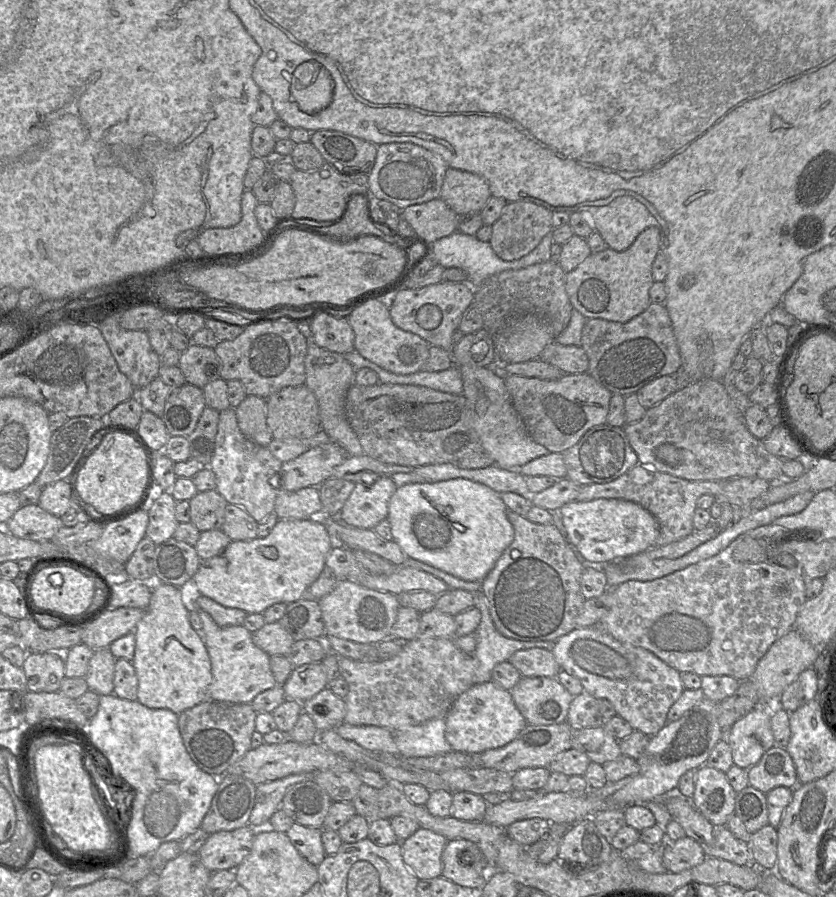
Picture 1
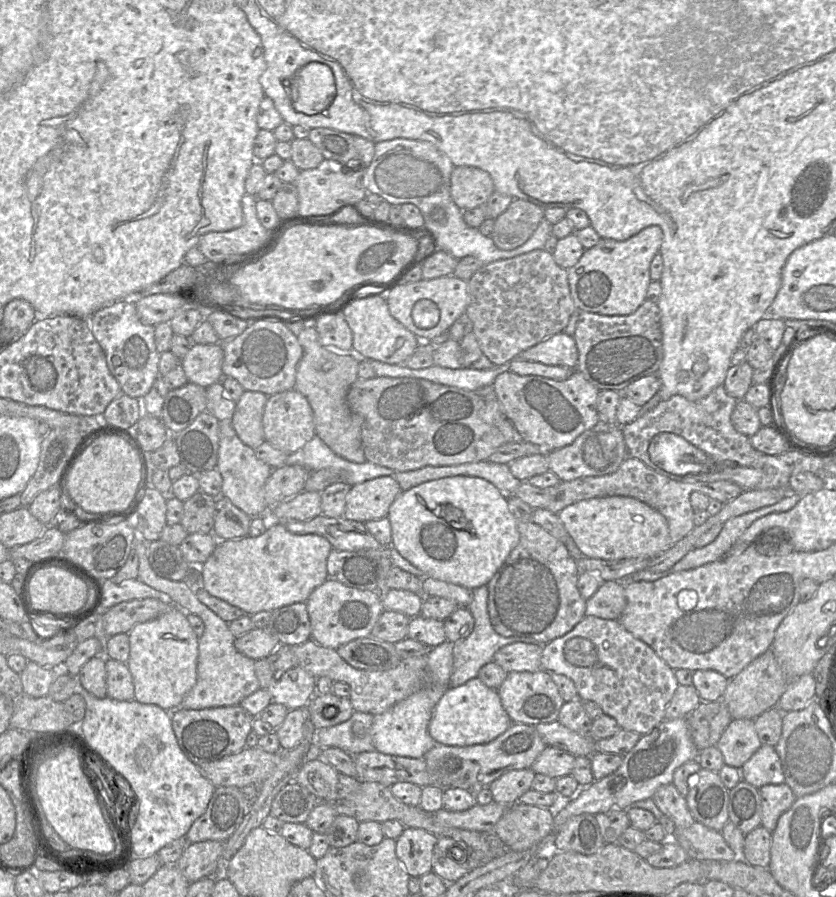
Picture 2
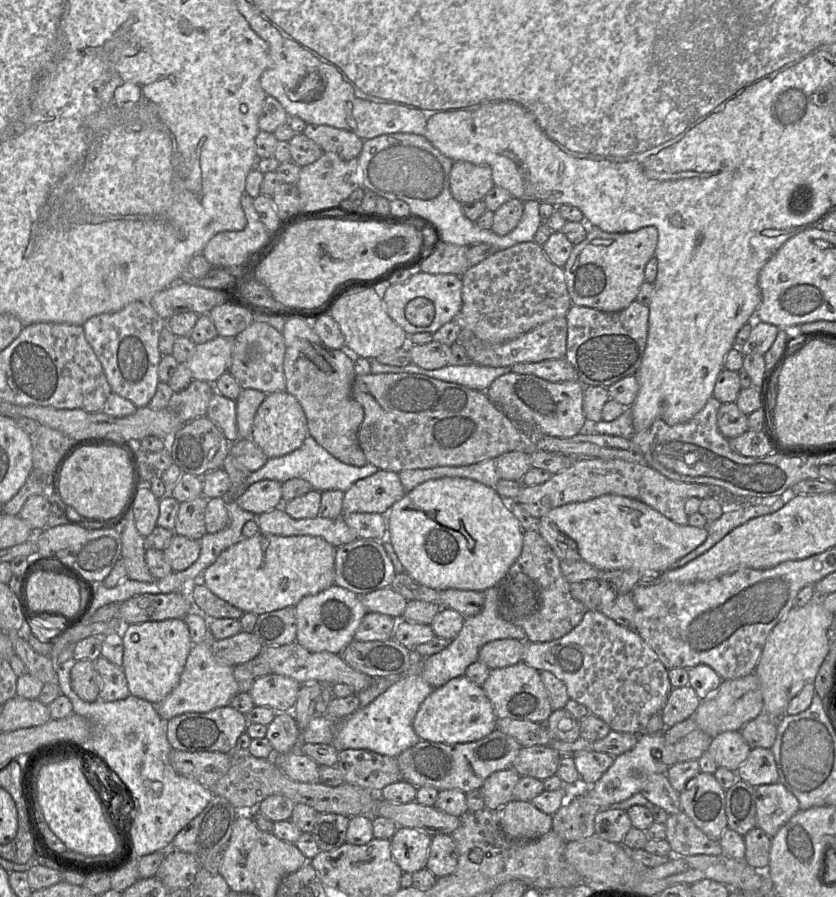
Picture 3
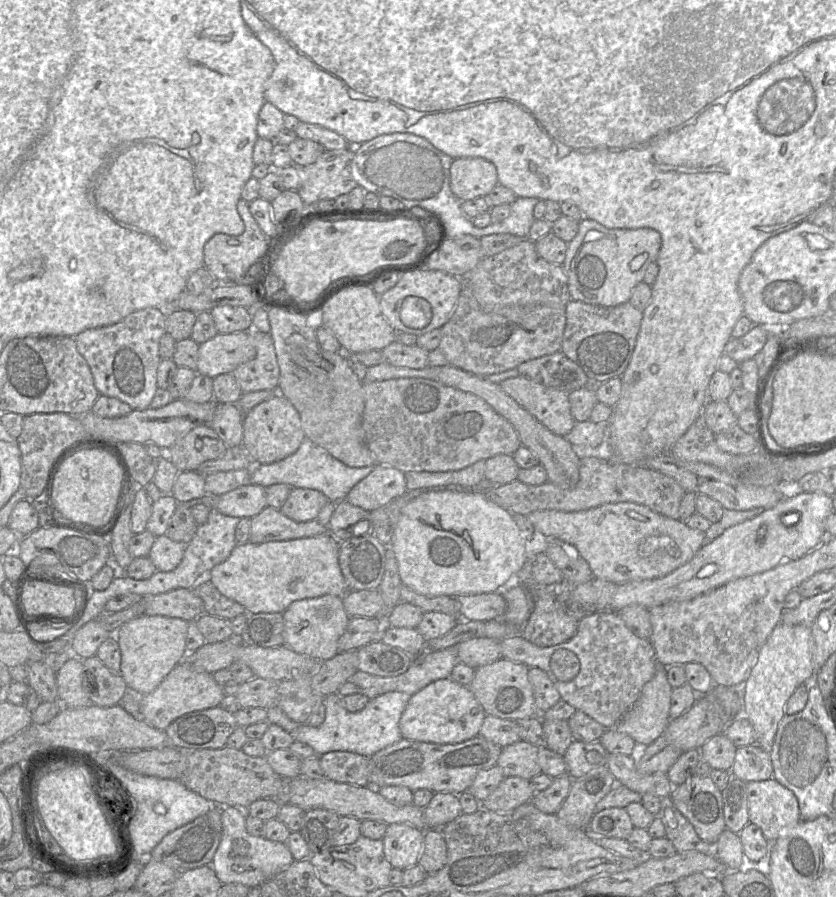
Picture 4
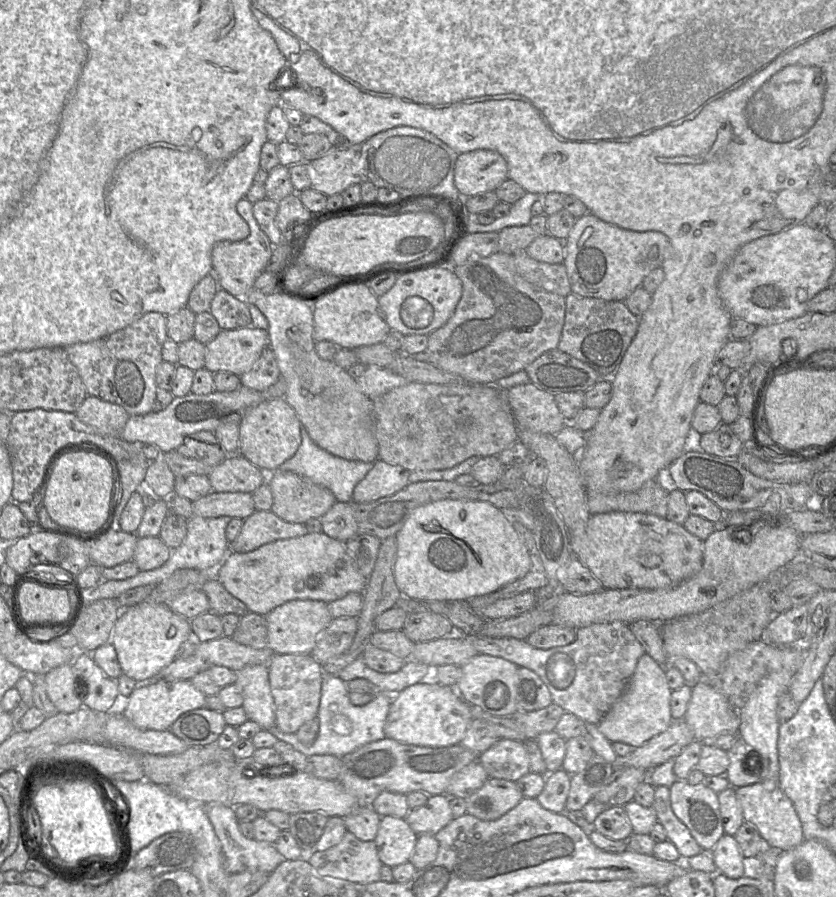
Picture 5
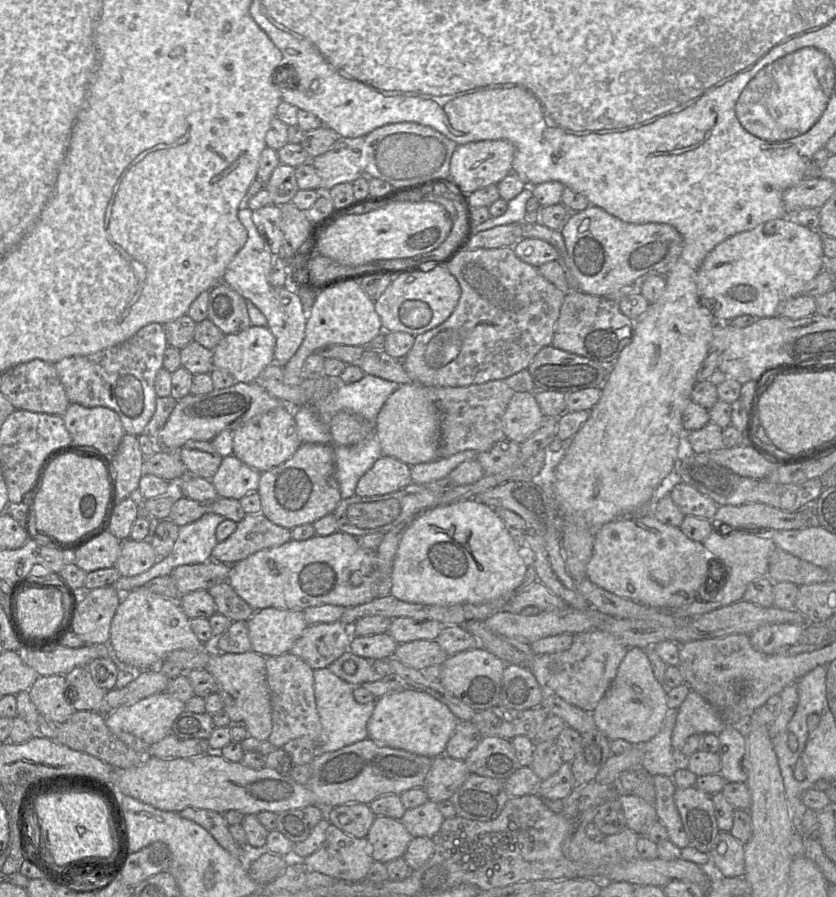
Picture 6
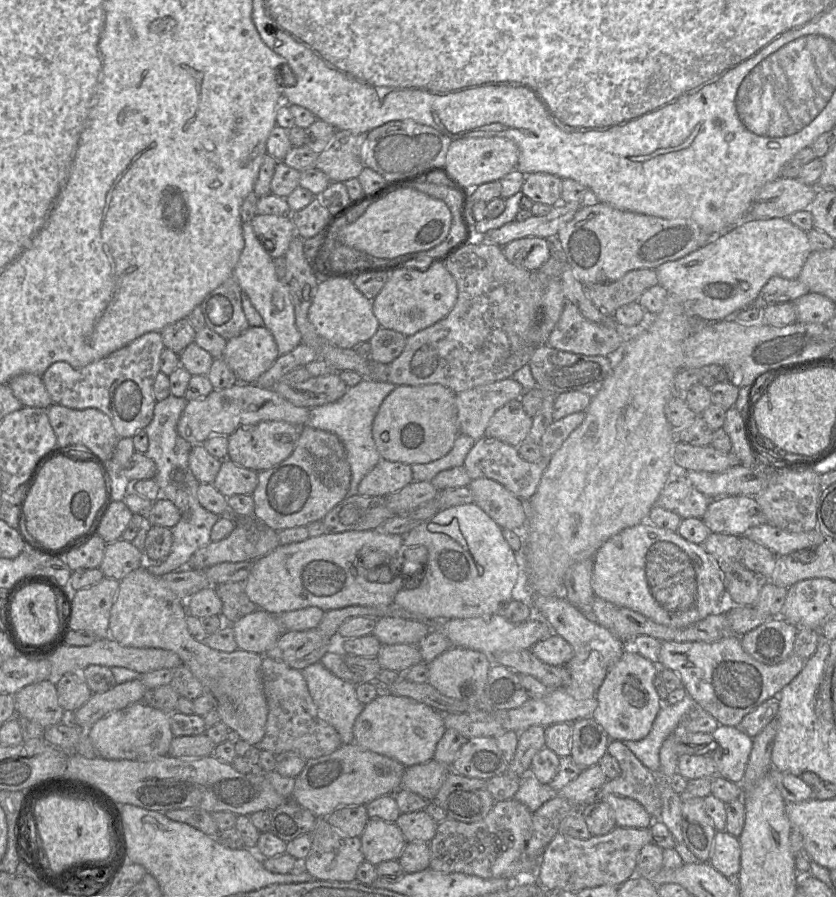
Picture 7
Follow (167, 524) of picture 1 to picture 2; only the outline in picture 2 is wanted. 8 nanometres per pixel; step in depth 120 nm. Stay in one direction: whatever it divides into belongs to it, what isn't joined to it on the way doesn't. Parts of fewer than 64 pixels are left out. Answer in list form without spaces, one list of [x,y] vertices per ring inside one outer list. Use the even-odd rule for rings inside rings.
[[[154,487],[146,490],[143,500],[139,506],[138,513],[134,520],[134,527],[137,533],[147,542],[160,540],[161,532],[165,525],[167,525],[167,497],[171,495],[164,495]]]

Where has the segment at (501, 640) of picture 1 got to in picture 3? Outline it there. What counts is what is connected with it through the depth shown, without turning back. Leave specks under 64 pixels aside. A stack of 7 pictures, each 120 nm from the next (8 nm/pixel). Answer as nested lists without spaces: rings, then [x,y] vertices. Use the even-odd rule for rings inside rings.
[[[492,587],[483,593],[485,601],[482,611],[478,615],[465,618],[459,634],[451,640],[446,648],[423,659],[421,676],[433,689],[443,686],[454,678],[463,676],[467,667],[478,661],[479,650],[486,643],[502,639],[526,640],[525,631],[521,627],[500,617],[498,612],[498,587]]]

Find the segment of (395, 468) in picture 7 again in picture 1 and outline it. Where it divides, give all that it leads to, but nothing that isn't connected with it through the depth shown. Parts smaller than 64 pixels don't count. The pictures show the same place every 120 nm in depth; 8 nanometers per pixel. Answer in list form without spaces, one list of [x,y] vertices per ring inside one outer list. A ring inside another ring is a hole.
[[[382,476],[372,485],[356,484],[340,511],[339,520],[348,526],[374,529],[387,519],[389,501],[396,489],[390,476]]]

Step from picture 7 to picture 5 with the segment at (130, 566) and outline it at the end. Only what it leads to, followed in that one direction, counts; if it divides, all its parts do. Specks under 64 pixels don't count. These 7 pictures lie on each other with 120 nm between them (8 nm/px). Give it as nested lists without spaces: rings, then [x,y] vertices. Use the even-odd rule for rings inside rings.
[[[159,536],[139,538],[132,561],[140,571],[161,567],[170,557],[170,549]]]

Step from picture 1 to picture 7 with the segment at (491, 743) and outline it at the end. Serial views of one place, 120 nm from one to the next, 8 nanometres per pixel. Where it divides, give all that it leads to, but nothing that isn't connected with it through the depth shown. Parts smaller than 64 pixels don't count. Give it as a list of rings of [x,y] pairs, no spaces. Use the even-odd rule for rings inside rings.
[[[379,694],[364,705],[353,726],[354,742],[360,747],[394,759],[405,767],[430,761],[446,731],[442,713],[410,698]]]

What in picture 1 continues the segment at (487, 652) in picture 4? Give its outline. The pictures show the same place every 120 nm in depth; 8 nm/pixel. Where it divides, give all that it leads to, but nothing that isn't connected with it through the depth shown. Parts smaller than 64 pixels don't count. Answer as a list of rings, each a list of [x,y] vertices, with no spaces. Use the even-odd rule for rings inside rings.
[[[530,648],[515,652],[508,660],[522,677],[557,677],[561,671],[551,651]]]

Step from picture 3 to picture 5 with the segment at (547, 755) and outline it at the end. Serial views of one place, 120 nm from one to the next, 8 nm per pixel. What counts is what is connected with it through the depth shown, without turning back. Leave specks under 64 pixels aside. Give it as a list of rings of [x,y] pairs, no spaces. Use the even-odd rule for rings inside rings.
[[[501,738],[478,757],[489,778],[516,782],[530,772],[525,743]]]

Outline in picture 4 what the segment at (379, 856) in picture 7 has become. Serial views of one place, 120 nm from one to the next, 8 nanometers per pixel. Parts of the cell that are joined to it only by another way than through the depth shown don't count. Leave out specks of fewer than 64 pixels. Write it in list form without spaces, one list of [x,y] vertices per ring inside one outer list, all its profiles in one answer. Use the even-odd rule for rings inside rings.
[[[410,824],[387,825],[382,838],[384,854],[392,867],[405,870],[418,864],[424,843],[424,831]]]

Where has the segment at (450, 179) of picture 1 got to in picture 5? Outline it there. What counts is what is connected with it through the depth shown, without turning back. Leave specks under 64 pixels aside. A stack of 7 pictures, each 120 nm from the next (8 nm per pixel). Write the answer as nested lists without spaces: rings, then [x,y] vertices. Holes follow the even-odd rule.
[[[478,149],[459,154],[454,168],[454,185],[464,199],[495,191],[508,179],[505,158],[496,151]]]

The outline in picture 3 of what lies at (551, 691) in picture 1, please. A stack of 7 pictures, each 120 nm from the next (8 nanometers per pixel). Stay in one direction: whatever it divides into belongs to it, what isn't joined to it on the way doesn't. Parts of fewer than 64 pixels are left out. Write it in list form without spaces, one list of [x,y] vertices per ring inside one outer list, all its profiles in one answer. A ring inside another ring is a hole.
[[[523,662],[504,668],[491,669],[487,680],[481,687],[491,702],[497,719],[509,718],[545,724],[553,711],[540,677],[540,671]]]

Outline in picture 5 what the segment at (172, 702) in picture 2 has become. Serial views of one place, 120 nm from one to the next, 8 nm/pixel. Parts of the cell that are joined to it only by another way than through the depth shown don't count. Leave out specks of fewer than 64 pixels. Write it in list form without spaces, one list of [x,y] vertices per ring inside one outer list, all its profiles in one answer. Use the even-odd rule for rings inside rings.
[[[141,602],[121,609],[110,643],[115,648],[122,674],[142,684],[155,679],[163,668],[170,665],[182,643],[191,637],[190,620],[173,612],[166,604]]]

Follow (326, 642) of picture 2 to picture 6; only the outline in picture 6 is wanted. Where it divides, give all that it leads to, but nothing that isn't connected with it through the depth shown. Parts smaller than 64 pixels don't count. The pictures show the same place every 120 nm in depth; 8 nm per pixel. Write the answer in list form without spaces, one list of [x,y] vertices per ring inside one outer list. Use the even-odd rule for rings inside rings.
[[[265,608],[247,621],[251,650],[265,657],[289,653],[308,624],[302,611]]]

